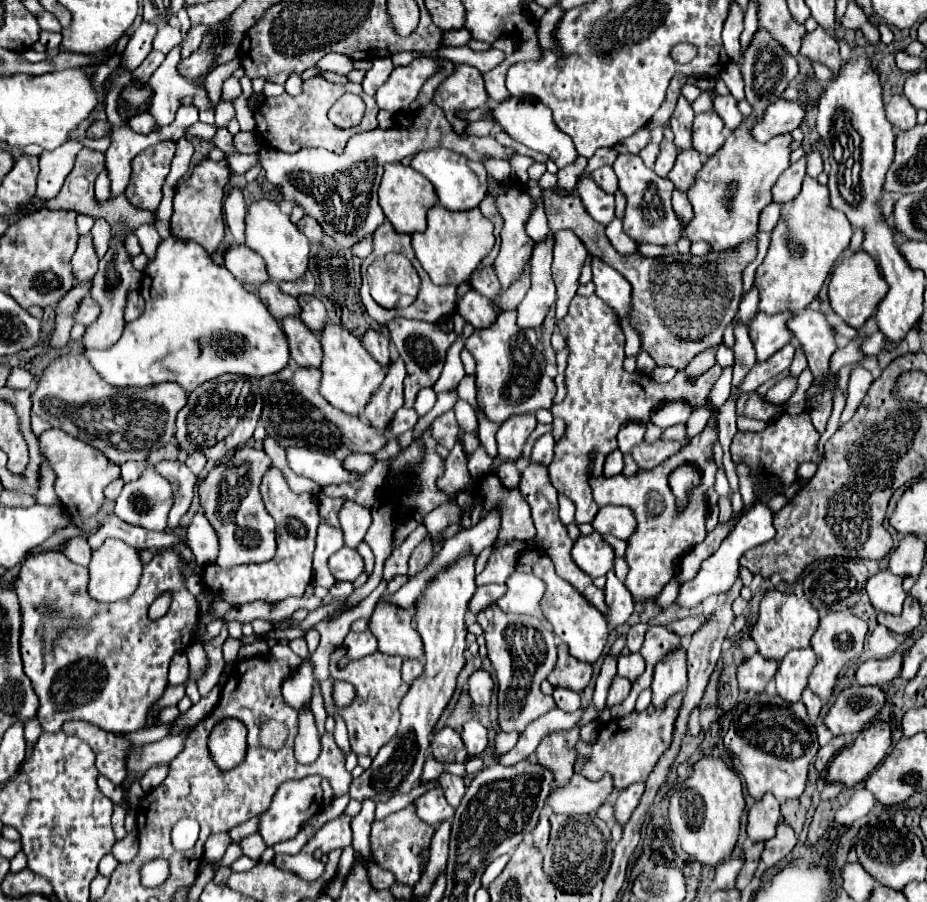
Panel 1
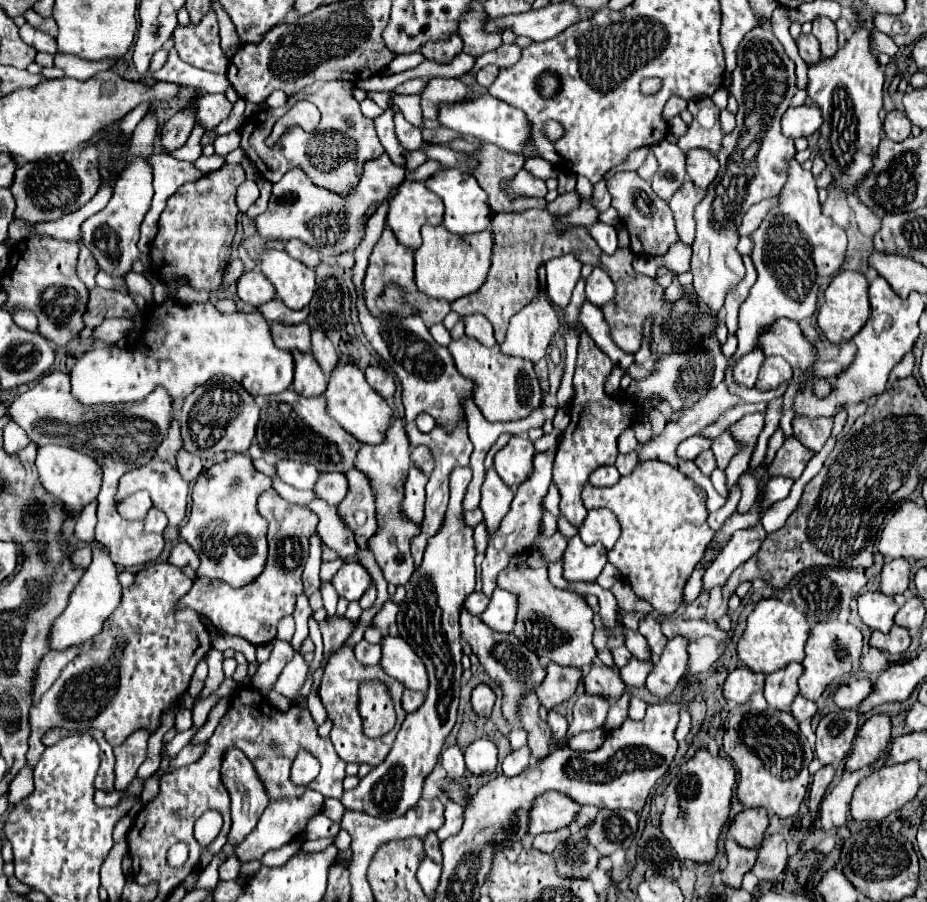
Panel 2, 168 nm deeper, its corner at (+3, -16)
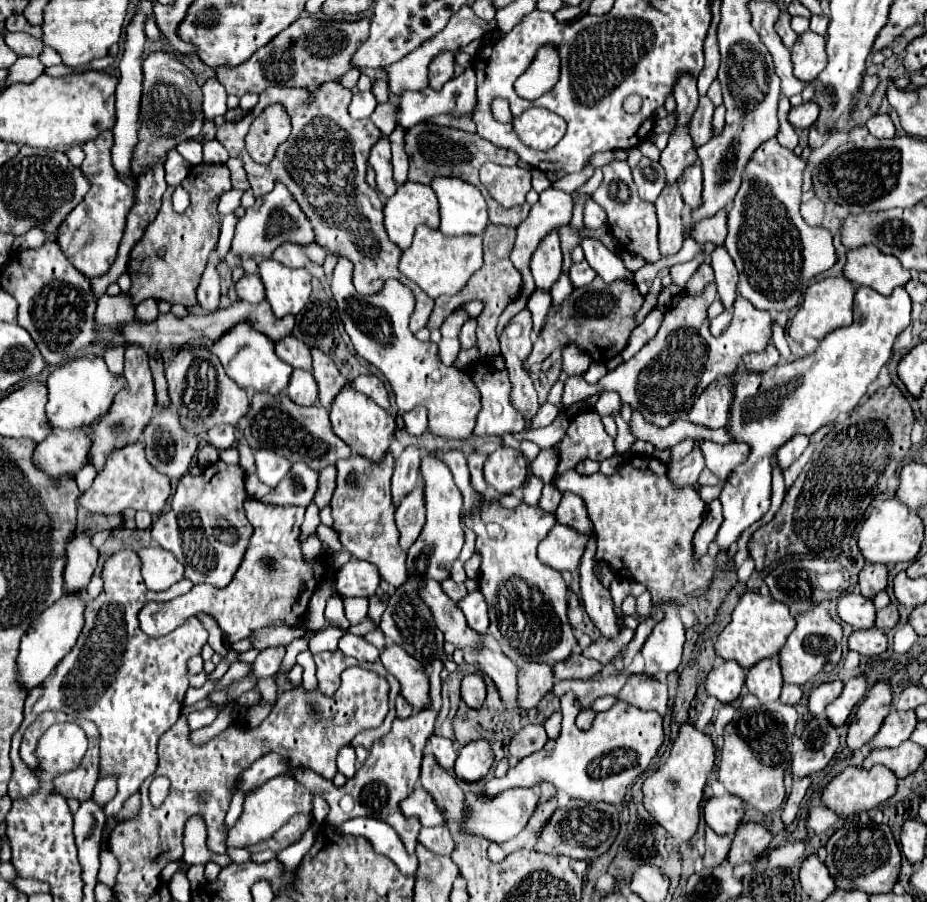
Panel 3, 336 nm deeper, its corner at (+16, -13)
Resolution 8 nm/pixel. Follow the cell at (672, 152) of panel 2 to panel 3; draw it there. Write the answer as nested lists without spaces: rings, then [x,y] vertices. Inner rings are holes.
[[[642,157],[638,167],[632,171],[634,183],[638,185],[640,197],[644,201],[656,201],[660,191],[666,187],[666,173],[658,161]]]

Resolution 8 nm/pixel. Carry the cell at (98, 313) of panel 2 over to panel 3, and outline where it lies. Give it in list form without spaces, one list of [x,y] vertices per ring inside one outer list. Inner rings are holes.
[[[158,161],[158,163],[154,163],[154,165],[148,165],[148,167],[144,169],[144,173],[138,175],[136,201],[134,201],[134,205],[132,205],[132,209],[130,209],[130,213],[128,213],[128,217],[126,217],[126,229],[124,229],[124,237],[122,237],[120,247],[118,247],[118,257],[116,257],[114,265],[110,267],[110,271],[108,271],[106,275],[90,279],[90,285],[92,285],[92,291],[94,291],[96,299],[102,297],[102,295],[106,293],[106,287],[108,287],[112,281],[116,281],[116,279],[120,277],[120,273],[126,271],[132,245],[136,245],[136,241],[140,241],[140,235],[144,233],[144,227],[148,227],[148,223],[152,221],[152,217],[156,217],[156,213],[158,213],[158,209],[160,209],[160,197],[162,197],[162,191],[164,191],[166,187],[168,187],[168,185],[166,185],[166,181],[164,181],[164,163],[162,163],[162,161]]]

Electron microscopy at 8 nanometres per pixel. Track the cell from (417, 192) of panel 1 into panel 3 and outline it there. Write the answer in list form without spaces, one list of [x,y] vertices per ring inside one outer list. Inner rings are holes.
[[[402,183],[398,185],[396,193],[392,197],[386,199],[386,205],[384,205],[384,225],[386,225],[386,231],[388,231],[388,237],[400,247],[400,249],[408,249],[410,243],[412,243],[412,235],[414,235],[414,229],[416,225],[428,225],[428,227],[438,227],[440,223],[440,217],[438,217],[438,201],[436,201],[436,195],[432,191],[430,185],[420,185],[420,183]]]

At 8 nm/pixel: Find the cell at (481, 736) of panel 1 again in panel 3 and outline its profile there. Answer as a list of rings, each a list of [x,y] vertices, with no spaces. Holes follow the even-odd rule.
[[[478,739],[478,741],[470,741],[466,743],[456,759],[456,777],[462,781],[480,781],[482,777],[486,777],[488,769],[494,763],[494,753],[488,745],[488,741]]]

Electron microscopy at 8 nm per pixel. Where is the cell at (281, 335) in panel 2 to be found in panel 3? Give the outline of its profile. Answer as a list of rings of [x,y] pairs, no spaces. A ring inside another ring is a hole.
[[[288,335],[280,341],[274,343],[276,355],[286,361],[288,365],[292,365],[294,369],[306,369],[312,371],[312,359],[310,359],[310,347],[306,343],[302,343],[300,339],[296,339],[294,335]]]

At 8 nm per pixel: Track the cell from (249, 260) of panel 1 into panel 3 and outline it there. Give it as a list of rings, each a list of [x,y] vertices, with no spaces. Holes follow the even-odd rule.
[[[244,275],[236,281],[236,293],[240,299],[248,303],[264,301],[264,285],[260,285],[258,275]]]

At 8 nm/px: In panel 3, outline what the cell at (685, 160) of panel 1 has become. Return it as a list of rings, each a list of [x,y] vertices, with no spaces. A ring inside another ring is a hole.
[[[676,183],[668,185],[658,199],[654,201],[658,223],[660,223],[660,253],[674,255],[680,251],[684,241],[684,225],[682,225],[682,209],[684,199],[680,197],[680,189]]]

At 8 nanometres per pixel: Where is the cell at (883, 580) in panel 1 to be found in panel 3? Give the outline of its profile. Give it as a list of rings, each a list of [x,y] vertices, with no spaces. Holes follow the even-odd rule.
[[[848,593],[838,603],[838,615],[854,629],[870,629],[876,621],[876,607],[872,599],[866,599],[860,593]]]

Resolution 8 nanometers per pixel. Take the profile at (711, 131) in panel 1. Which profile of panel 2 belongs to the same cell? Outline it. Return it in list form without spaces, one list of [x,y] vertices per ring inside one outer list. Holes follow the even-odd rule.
[[[691,150],[687,154],[687,174],[695,186],[707,190],[707,186],[715,180],[719,170],[719,162],[715,154],[705,150]]]

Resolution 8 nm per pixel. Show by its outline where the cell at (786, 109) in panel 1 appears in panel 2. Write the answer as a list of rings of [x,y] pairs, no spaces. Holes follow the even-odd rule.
[[[803,104],[803,106],[789,108],[781,122],[785,136],[791,136],[791,138],[811,136],[813,132],[821,128],[821,124],[823,124],[821,110],[815,104]]]

